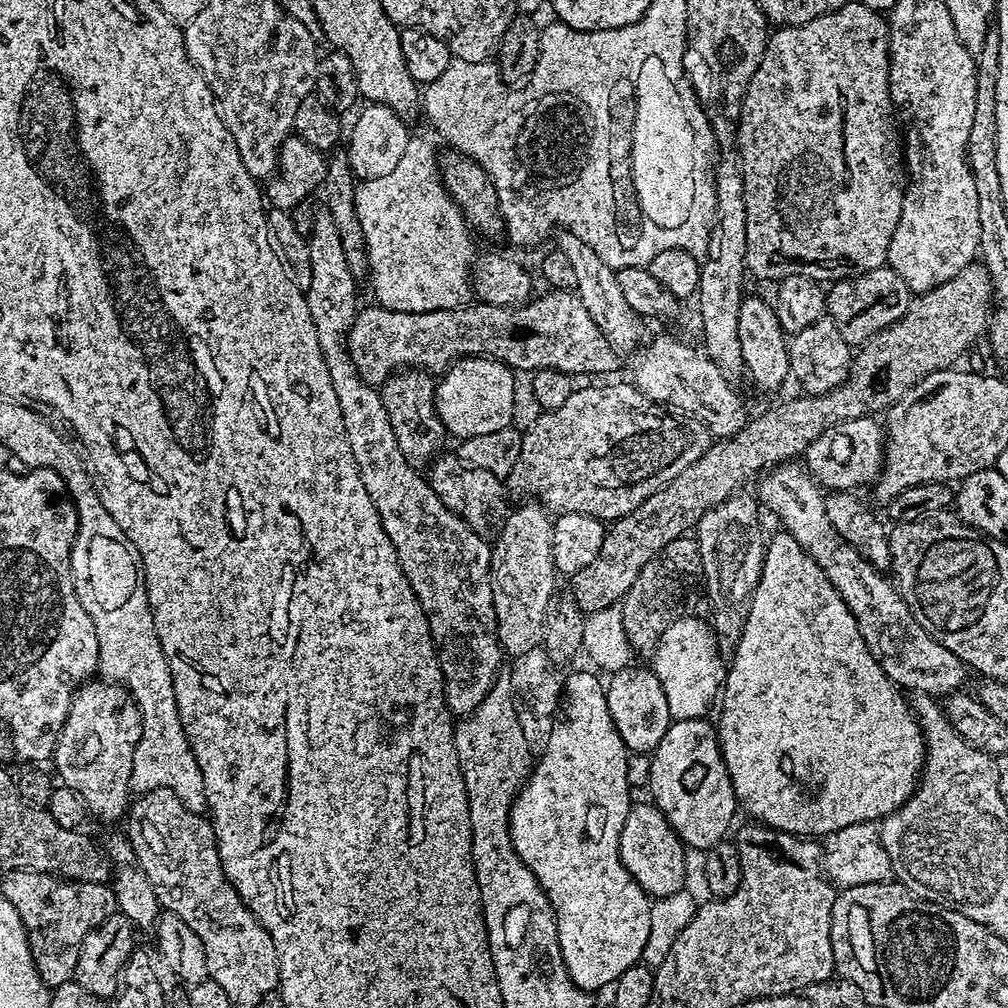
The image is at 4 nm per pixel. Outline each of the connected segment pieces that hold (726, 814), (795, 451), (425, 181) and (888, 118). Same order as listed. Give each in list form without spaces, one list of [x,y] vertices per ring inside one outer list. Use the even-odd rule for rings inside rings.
[[[707,719],[672,720],[666,734],[651,753],[652,765],[648,788],[651,799],[660,808],[683,845],[689,849],[707,850],[725,839],[733,827],[732,815],[738,812],[738,801],[730,774],[720,752],[720,738]]]
[[[965,268],[958,270],[950,282],[942,282],[929,292],[921,292],[913,295],[906,306],[906,314],[898,318],[890,326],[878,330],[863,344],[855,349],[852,357],[852,364],[848,368],[848,377],[834,390],[830,390],[821,396],[797,395],[797,400],[788,400],[785,404],[776,404],[769,412],[764,412],[761,416],[756,416],[747,421],[743,428],[736,431],[736,435],[727,442],[720,442],[717,446],[709,447],[707,452],[698,458],[698,462],[690,462],[678,478],[671,480],[662,490],[650,494],[642,506],[638,506],[634,513],[636,520],[636,532],[628,532],[624,536],[624,552],[609,552],[603,550],[585,569],[577,575],[571,577],[571,595],[575,597],[577,603],[588,610],[597,608],[611,608],[619,605],[625,594],[634,586],[634,582],[645,571],[648,559],[652,555],[657,555],[658,550],[664,545],[674,542],[674,538],[691,533],[695,529],[699,518],[704,512],[716,507],[721,501],[728,499],[741,486],[743,480],[759,477],[767,468],[779,466],[785,462],[792,462],[797,459],[818,434],[822,434],[830,425],[836,424],[839,420],[853,420],[863,416],[875,417],[876,412],[883,413],[898,402],[906,390],[910,390],[922,378],[930,374],[940,372],[944,368],[951,368],[957,362],[956,359],[975,342],[976,339],[985,335],[988,327],[989,311],[993,306],[992,280],[987,270],[983,272],[968,272]]]
[[[413,135],[409,139],[398,166],[390,170],[387,181],[370,178],[357,183],[356,208],[377,305],[392,311],[414,312],[450,310],[469,303],[473,295],[470,283],[470,273],[474,268],[473,233],[460,213],[459,206],[452,201],[452,195],[444,189],[444,183],[440,180],[438,152],[422,137]],[[384,187],[388,187],[388,196],[392,200],[384,200]],[[424,216],[428,216],[429,225],[424,224]]]
[[[846,2],[838,10],[814,18],[805,24],[780,26],[769,35],[768,45],[760,59],[754,78],[750,78],[744,100],[741,102],[741,114],[736,125],[735,147],[738,149],[738,161],[744,179],[744,200],[748,211],[746,225],[746,246],[744,263],[747,271],[760,280],[779,282],[787,276],[805,276],[817,282],[835,282],[845,276],[856,276],[859,272],[869,272],[885,267],[888,259],[890,238],[898,226],[902,214],[904,189],[906,187],[906,164],[902,159],[902,140],[892,133],[894,109],[888,85],[888,22],[877,9],[863,2]]]

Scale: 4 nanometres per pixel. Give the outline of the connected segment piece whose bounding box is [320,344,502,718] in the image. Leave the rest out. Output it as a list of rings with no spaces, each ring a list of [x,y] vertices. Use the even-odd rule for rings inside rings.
[[[346,344],[320,349],[334,382],[334,394],[338,394],[354,462],[378,510],[384,532],[398,554],[398,562],[428,619],[432,645],[436,647],[444,679],[448,711],[453,717],[463,718],[486,698],[501,671],[502,649],[496,636],[489,541],[448,510],[429,481],[402,458],[379,391],[357,376]]]

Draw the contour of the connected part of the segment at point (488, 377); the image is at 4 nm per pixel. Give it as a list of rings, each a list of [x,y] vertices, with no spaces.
[[[465,356],[457,360],[436,384],[436,409],[445,433],[460,440],[474,434],[494,434],[512,423],[514,414],[513,369],[488,356]]]

